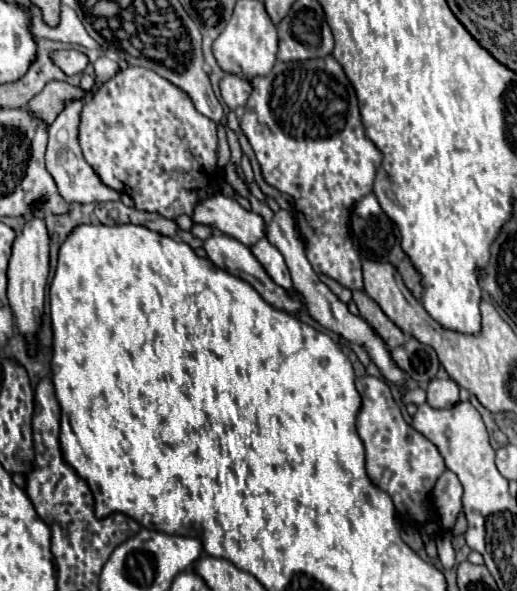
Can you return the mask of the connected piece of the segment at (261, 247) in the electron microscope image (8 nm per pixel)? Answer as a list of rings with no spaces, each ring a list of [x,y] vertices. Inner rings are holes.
[[[261,238],[257,244],[249,246],[249,250],[253,252],[253,256],[261,262],[261,266],[267,270],[267,274],[279,286],[283,286],[285,290],[291,290],[293,288],[291,276],[289,276],[289,270],[287,270],[287,264],[285,264],[281,252],[275,246],[271,246],[267,238]]]

